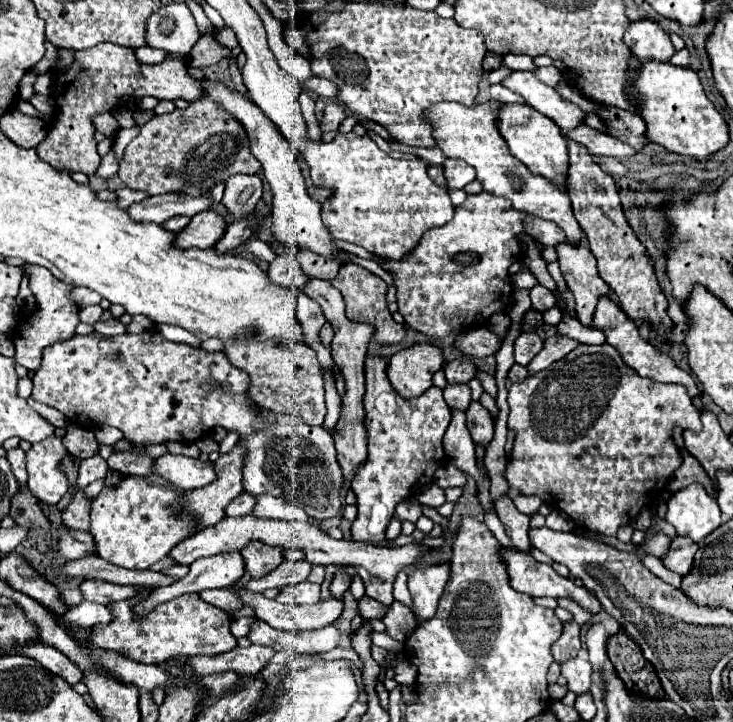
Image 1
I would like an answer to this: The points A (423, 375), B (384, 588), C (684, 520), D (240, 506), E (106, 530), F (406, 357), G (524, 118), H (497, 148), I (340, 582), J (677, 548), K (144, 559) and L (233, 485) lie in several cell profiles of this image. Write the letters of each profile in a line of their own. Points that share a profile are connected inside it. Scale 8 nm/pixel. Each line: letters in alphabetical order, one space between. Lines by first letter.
A F
B
C
D
E K
G
H
I
J
L

